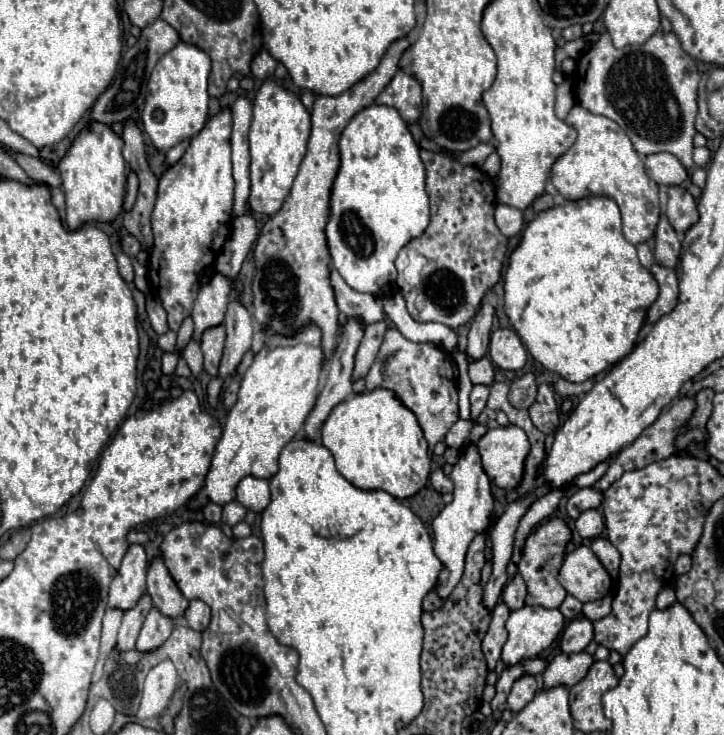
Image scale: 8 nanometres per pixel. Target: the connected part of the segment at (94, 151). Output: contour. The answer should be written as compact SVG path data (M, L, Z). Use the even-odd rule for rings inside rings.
M92 124L90 130L82 130L70 144L58 164L66 196L68 230L76 230L86 222L112 222L122 212L126 194L126 162L122 158L122 146L122 138L104 124Z

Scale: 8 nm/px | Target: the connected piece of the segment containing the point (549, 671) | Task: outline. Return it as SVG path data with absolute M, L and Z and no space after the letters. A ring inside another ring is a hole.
M580 652L580 654L558 654L546 668L544 676L544 686L552 688L558 684L564 686L574 686L576 682L580 682L590 666L594 662L594 656L590 656L588 652Z

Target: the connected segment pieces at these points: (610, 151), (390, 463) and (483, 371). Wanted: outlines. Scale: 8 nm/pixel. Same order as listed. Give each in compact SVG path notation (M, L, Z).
M580 104L570 110L566 124L570 124L578 132L578 138L574 146L566 154L562 154L552 166L550 178L554 188L566 200L586 198L590 194L612 198L622 212L624 238L634 246L650 240L656 232L660 216L658 186L650 184L644 172L644 158L634 152L628 134L614 120L606 116L596 116Z
M376 388L372 392L354 394L354 398L340 402L322 424L322 444L332 452L338 472L362 490L384 490L402 500L424 488L430 476L428 444L416 422L416 416L406 406L402 406L390 390Z
M482 358L478 362L470 362L468 374L470 374L472 384L486 384L486 386L494 384L494 366L492 366L490 358Z

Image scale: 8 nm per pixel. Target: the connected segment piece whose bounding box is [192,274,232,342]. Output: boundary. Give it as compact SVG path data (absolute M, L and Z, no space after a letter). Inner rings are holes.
M216 274L206 286L200 288L192 310L196 342L200 342L200 334L204 334L204 330L212 326L220 326L224 322L230 290L232 290L232 282L222 274Z

